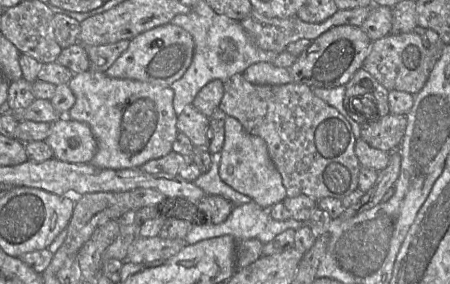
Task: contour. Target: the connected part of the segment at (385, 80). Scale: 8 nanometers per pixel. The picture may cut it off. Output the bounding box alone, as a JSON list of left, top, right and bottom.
[362,31,434,95]

